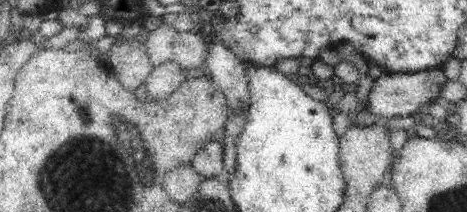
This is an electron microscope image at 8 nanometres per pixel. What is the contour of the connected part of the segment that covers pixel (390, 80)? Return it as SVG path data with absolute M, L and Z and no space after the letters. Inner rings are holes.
M429 68L415 73L384 72L373 82L373 86L366 98L365 110L379 120L390 117L403 117L424 111L432 98L440 94L440 88L446 77L441 68Z

